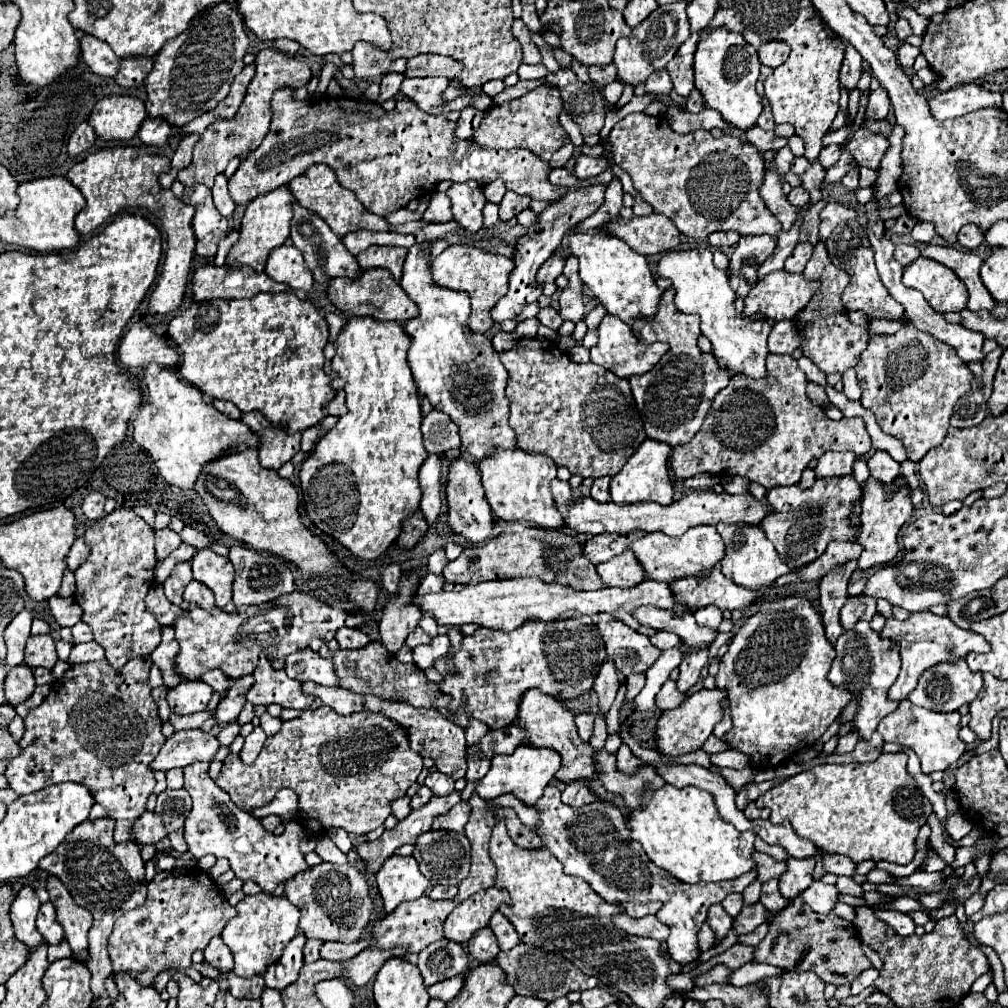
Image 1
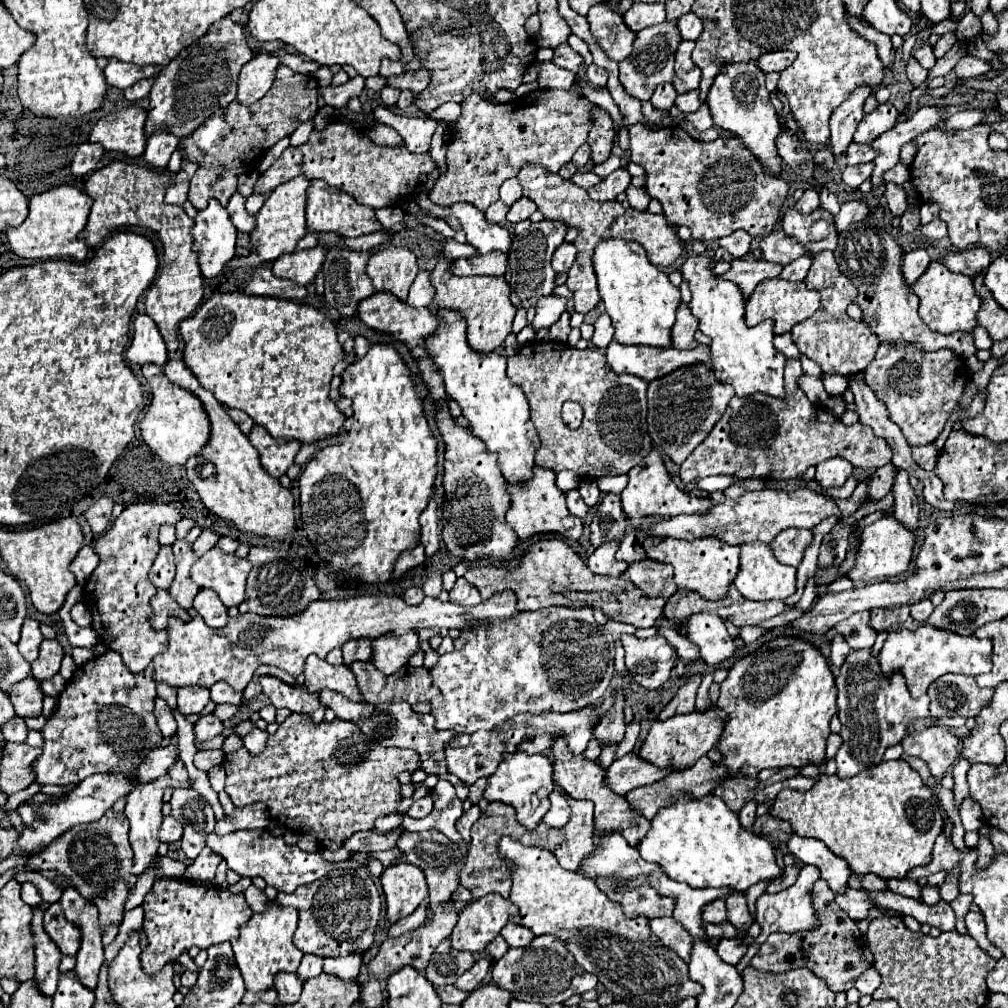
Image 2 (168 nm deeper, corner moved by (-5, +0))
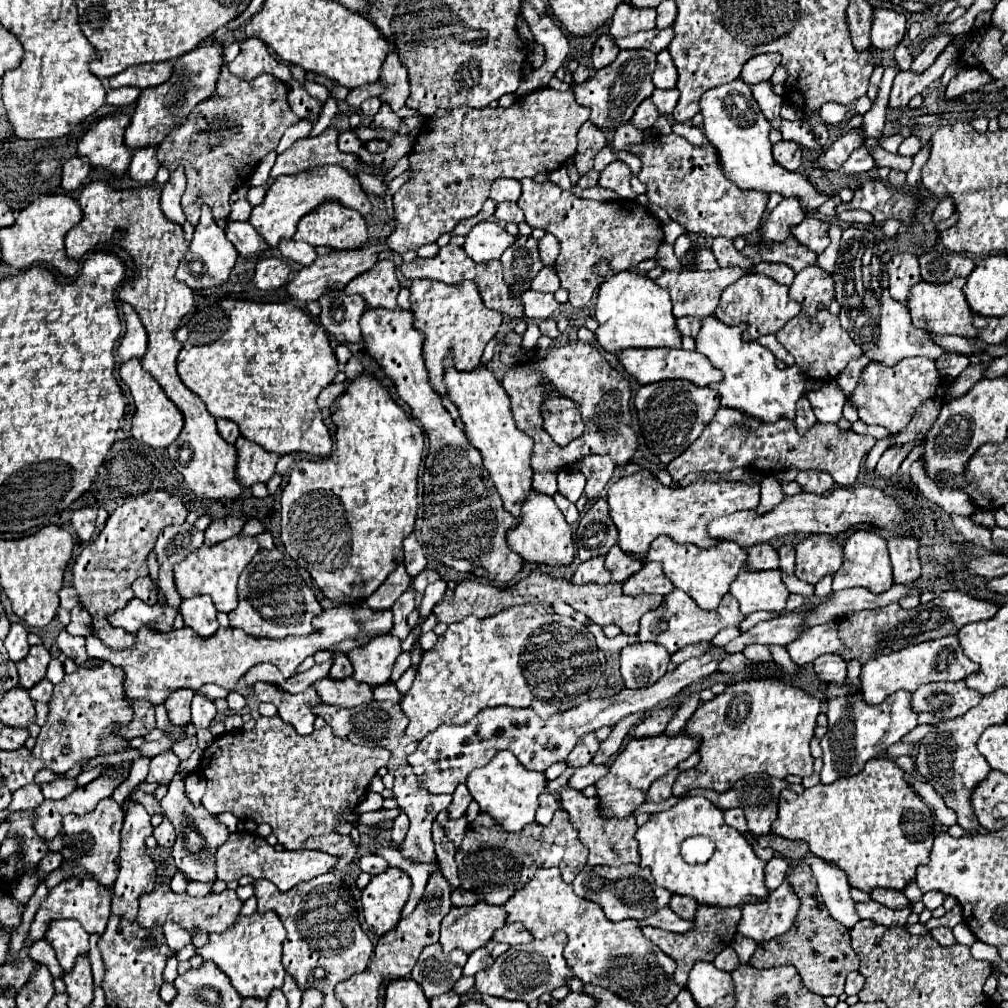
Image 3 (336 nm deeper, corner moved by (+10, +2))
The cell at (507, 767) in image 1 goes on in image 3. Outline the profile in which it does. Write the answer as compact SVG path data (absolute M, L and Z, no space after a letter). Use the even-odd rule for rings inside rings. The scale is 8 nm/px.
M499 751L485 767L475 769L467 777L467 787L471 791L471 797L479 803L481 811L489 813L495 823L499 823L505 831L517 833L525 825L535 821L535 813L539 807L539 793L545 791L545 775L539 771L529 771L523 767L511 751Z

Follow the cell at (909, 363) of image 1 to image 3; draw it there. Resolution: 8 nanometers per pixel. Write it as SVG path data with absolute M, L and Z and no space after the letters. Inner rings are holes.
M925 357L905 359L893 367L885 367L883 363L871 361L861 371L861 379L849 401L855 405L859 419L867 425L881 425L891 433L899 433L909 425L917 407L921 407L927 399L935 397L935 391L941 383L943 381L939 377L935 361Z

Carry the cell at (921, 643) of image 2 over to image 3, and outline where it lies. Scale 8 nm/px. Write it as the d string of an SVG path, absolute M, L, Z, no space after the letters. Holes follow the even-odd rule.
M941 637L935 641L923 641L919 645L909 645L905 649L893 651L889 655L877 655L863 663L861 667L861 691L869 705L881 703L887 695L905 689L913 693L919 685L931 681L959 681L977 671L977 663L969 661L961 651L957 637Z

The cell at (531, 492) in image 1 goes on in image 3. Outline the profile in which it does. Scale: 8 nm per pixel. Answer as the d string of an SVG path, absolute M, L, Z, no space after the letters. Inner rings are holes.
M535 489L529 491L525 503L521 507L519 523L507 531L509 547L519 553L525 561L533 563L549 563L549 565L569 565L573 561L573 529L557 509L551 495L543 495Z

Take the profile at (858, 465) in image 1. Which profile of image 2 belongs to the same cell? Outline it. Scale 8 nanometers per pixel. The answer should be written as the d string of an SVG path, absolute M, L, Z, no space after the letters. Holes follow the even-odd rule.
M850 477L842 487L822 487L822 491L828 495L828 497L838 497L838 499L846 499L846 497L852 497L852 491L856 489L858 481L854 477Z

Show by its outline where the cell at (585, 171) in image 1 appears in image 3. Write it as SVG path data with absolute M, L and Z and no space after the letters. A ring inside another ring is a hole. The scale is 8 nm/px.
M605 147L603 151L599 151L597 153L597 159L595 159L595 171L603 171L609 163L613 163L617 157L615 157L615 151L613 149L609 149L609 147Z

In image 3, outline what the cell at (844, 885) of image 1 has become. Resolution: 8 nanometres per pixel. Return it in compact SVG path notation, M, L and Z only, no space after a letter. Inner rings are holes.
M935 927L931 929L931 935L941 943L941 945L953 945L955 943L955 937L951 933L949 927Z

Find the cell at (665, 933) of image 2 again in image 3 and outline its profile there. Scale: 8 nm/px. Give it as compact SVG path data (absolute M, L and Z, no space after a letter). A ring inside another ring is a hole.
M699 905L697 915L695 915L695 927L689 933L671 933L671 931L663 931L657 927L643 927L643 935L649 941L653 941L659 949L663 949L669 957L675 959L675 963L679 967L677 967L673 977L685 989L687 973L693 967L693 963L697 959L713 961L713 957L721 951L721 941L723 941L723 947L727 947L731 943L733 935L737 933L739 919L741 919L741 907L705 907L705 905Z

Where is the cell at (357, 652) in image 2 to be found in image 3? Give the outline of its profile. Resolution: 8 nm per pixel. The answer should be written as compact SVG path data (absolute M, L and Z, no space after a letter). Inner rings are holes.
M335 651L333 653L333 665L331 665L329 677L331 679L343 679L343 677L349 677L349 675L353 675L353 667L351 667L347 655L341 653L341 651Z

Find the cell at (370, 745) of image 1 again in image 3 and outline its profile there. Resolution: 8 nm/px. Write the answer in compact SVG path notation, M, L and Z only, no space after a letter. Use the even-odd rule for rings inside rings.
M259 717L253 731L225 733L205 749L201 771L207 779L207 793L201 803L209 813L229 811L237 819L253 819L255 823L271 825L273 835L285 849L325 851L341 857L347 865L355 859L355 847L351 837L341 837L335 827L345 823L345 813L355 811L371 779L377 775L377 769L385 767L389 757L389 751L383 747L353 745L347 739L335 737L329 725L315 729L311 735L299 735L279 717Z

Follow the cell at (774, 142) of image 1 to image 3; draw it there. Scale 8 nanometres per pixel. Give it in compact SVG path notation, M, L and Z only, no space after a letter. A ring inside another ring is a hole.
M779 141L773 145L773 157L775 161L785 167L787 171L795 171L801 165L801 145L795 141Z

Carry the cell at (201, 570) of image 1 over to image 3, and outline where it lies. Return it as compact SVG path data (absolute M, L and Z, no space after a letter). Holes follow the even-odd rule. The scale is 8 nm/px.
M231 537L227 541L221 541L217 545L203 545L197 551L193 551L185 561L175 565L175 585L181 597L193 597L193 595L211 595L217 611L229 613L237 607L237 579L245 565L251 561L251 557L259 551L255 537Z

